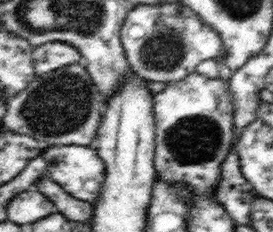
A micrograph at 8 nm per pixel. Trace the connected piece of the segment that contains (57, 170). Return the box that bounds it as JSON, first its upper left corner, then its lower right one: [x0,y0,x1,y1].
[42,145,105,204]

